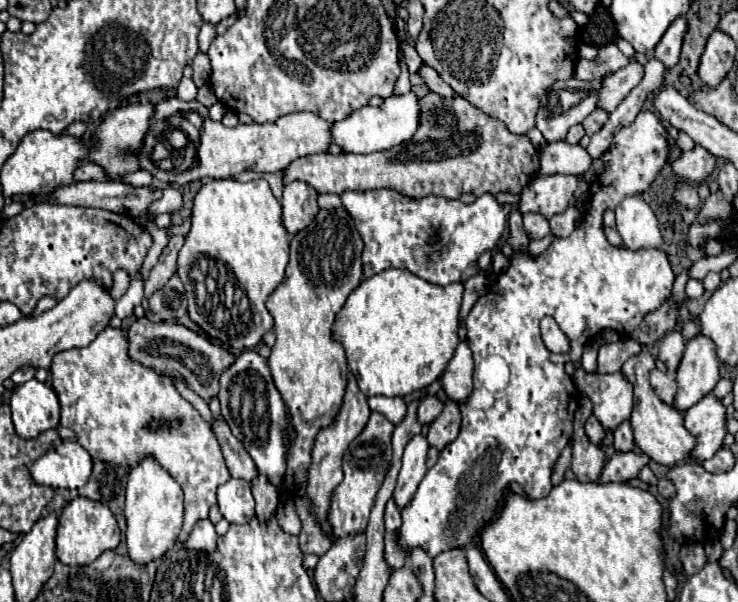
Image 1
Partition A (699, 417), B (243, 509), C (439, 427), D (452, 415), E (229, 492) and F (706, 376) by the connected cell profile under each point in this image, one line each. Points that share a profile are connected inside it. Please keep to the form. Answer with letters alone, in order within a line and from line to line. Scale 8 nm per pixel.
A
B E
C D
F

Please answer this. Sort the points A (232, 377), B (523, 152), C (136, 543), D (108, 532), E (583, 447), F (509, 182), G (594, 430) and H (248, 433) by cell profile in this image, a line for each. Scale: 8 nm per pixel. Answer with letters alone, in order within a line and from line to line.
A H
B F
C
D
E
G

